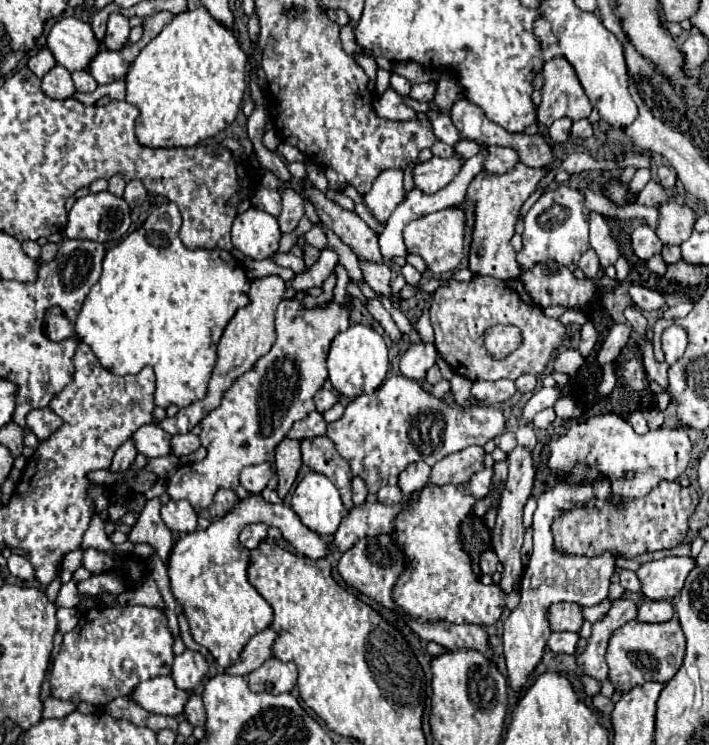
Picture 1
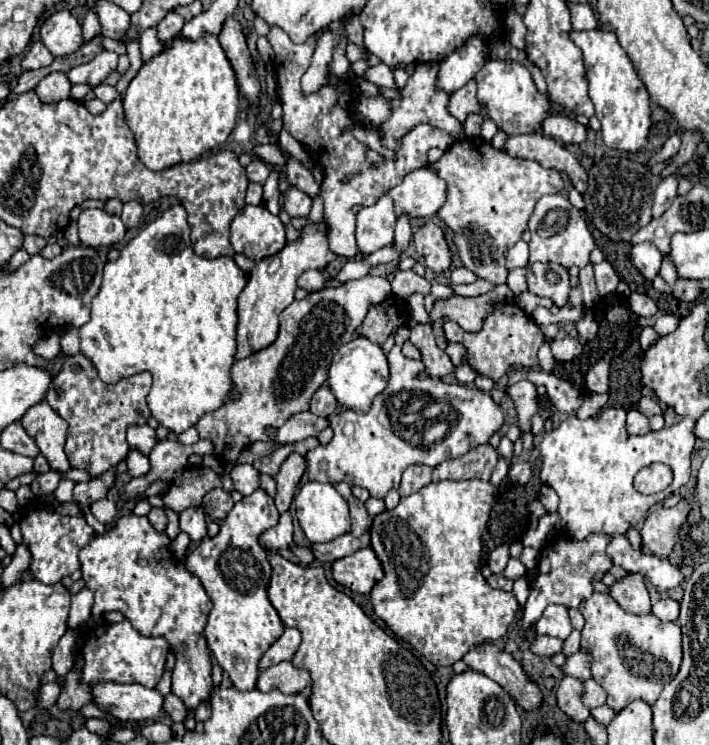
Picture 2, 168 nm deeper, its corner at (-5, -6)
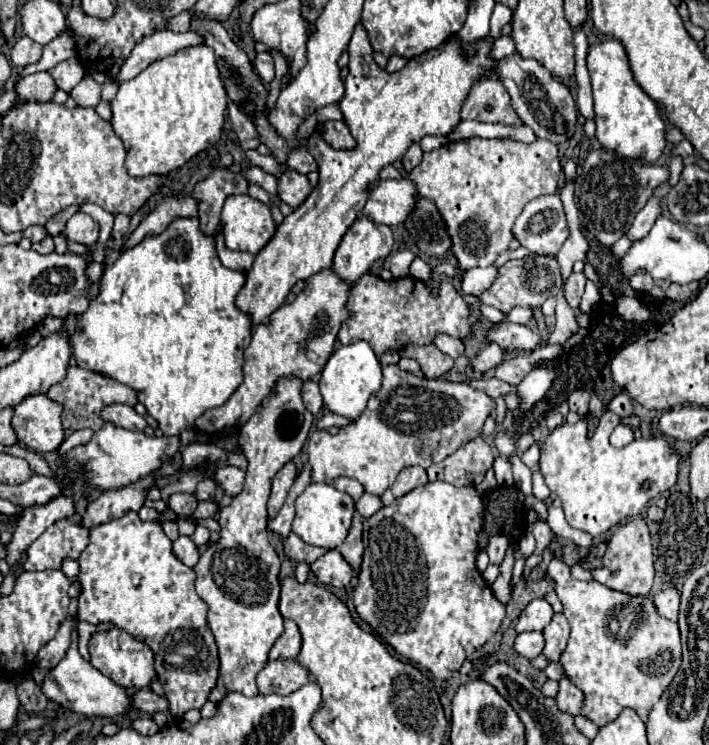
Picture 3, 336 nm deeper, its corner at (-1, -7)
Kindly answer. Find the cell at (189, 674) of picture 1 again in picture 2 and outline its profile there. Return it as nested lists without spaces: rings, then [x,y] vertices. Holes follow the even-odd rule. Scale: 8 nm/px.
[[[133,513],[123,515],[103,535],[97,533],[87,547],[79,553],[83,579],[87,589],[95,593],[93,616],[100,617],[109,611],[121,611],[133,627],[147,637],[163,637],[173,655],[175,669],[171,673],[171,691],[189,709],[183,725],[195,729],[195,709],[207,701],[213,689],[211,669],[213,659],[207,647],[203,629],[211,611],[211,599],[207,597],[201,581],[175,559],[169,549],[171,539],[157,531],[147,517]]]

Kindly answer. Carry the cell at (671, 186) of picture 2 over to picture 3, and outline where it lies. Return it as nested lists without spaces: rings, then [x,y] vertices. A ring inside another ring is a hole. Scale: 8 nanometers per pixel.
[[[651,196],[649,202],[647,202],[647,206],[635,216],[633,226],[631,226],[631,230],[627,232],[627,236],[629,236],[631,240],[641,240],[641,238],[645,238],[645,236],[649,234],[649,230],[653,228],[655,220],[661,216],[661,212],[663,212],[663,210],[661,210],[659,198],[657,198],[657,196]]]

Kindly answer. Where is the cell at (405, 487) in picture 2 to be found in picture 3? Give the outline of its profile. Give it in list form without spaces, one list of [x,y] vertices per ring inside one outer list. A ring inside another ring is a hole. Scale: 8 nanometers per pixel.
[[[409,466],[405,470],[401,470],[401,474],[397,476],[395,484],[391,486],[395,498],[405,496],[407,492],[411,492],[413,488],[417,488],[419,484],[427,484],[427,472],[421,466]]]

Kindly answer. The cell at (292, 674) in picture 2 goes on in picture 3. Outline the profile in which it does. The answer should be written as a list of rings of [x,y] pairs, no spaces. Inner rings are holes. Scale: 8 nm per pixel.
[[[273,660],[267,662],[265,668],[257,674],[257,688],[261,694],[281,694],[281,696],[289,696],[291,692],[299,690],[301,686],[305,686],[309,682],[309,672],[297,662],[297,660]]]

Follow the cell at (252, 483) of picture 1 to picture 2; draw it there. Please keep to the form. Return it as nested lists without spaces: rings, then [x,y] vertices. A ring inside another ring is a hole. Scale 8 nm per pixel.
[[[235,465],[229,473],[235,491],[241,495],[249,495],[259,489],[259,471],[253,465]]]

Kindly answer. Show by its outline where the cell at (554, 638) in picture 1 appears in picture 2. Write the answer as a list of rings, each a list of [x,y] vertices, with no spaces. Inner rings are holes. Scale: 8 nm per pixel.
[[[547,635],[535,637],[535,639],[531,641],[531,645],[529,645],[531,653],[535,653],[535,655],[539,655],[539,657],[551,657],[551,655],[559,653],[561,647],[563,647],[563,641],[561,641],[561,639],[547,637]]]

